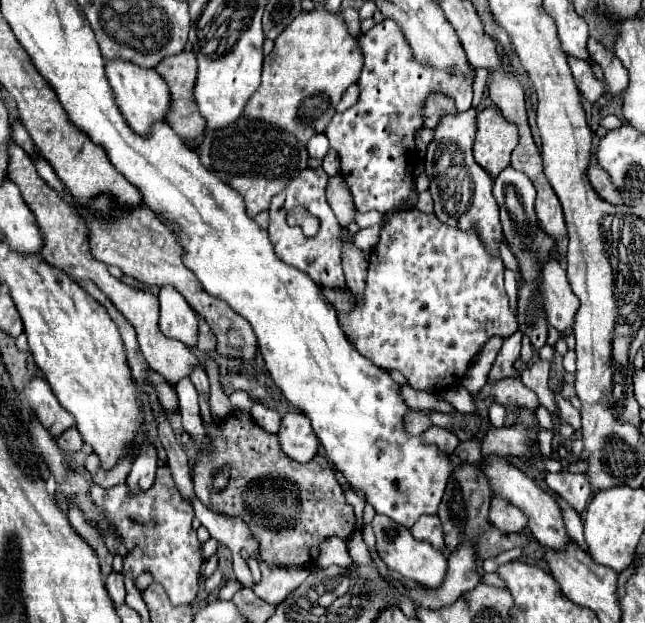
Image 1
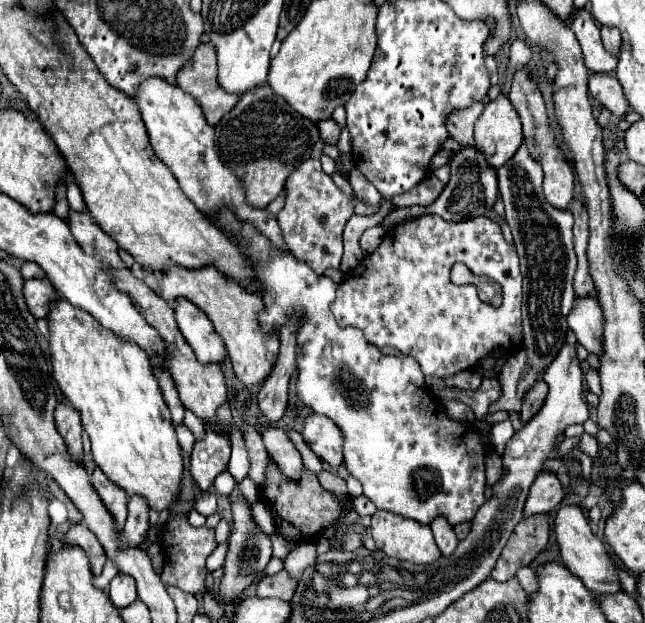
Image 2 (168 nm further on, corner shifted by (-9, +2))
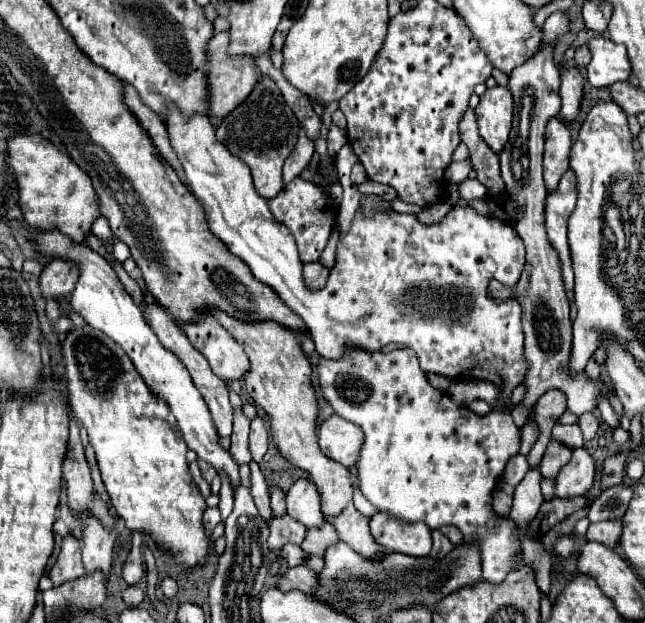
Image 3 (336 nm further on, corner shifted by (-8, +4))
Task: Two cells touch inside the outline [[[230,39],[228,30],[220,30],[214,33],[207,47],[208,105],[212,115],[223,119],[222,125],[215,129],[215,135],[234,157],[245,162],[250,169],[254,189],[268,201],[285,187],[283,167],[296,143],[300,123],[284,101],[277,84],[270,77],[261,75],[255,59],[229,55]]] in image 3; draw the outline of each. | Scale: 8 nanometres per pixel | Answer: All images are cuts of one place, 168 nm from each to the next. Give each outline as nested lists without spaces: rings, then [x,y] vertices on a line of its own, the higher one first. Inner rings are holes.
[[[220,30],[219,33],[214,33],[207,47],[210,84],[208,105],[210,113],[222,119],[250,96],[261,78],[261,72],[255,64],[255,59],[244,55],[229,55],[230,39],[231,34],[228,30]]]
[[[261,75],[250,96],[225,116],[222,125],[215,129],[215,135],[234,157],[245,162],[250,169],[254,189],[268,201],[285,187],[283,167],[294,148],[299,127],[297,116],[284,101],[277,84],[270,77]]]

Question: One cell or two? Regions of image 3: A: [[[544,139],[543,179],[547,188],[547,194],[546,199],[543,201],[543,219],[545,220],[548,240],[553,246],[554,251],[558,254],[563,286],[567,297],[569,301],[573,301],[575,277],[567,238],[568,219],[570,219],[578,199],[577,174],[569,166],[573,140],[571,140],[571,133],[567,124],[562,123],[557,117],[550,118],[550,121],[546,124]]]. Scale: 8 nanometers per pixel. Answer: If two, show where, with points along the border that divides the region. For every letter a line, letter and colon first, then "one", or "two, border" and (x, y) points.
A: two, border (569, 169), (559, 178), (555, 188), (547, 191)

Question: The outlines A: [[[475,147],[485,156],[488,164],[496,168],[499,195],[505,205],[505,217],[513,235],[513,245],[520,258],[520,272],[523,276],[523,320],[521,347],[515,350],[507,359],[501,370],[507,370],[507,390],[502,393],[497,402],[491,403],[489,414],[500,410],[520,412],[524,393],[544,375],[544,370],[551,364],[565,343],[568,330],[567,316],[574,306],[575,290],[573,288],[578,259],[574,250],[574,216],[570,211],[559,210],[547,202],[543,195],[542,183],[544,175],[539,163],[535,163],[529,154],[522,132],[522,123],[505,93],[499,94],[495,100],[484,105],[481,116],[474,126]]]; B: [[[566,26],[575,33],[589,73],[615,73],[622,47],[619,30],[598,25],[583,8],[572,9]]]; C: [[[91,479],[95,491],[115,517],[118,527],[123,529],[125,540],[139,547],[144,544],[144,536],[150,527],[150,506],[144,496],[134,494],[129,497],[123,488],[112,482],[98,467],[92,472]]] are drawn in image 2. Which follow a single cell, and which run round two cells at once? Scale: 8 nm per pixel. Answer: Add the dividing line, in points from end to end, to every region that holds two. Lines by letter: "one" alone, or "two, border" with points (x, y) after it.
A: two, border (524, 143), (508, 161), (496, 169)
B: two, border (600, 25), (599, 34), (602, 45), (617, 57)
C: two, border (130, 497), (127, 503), (127, 516), (121, 526), (122, 528)

